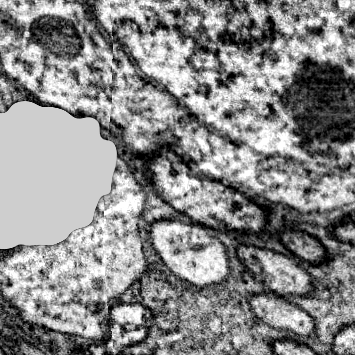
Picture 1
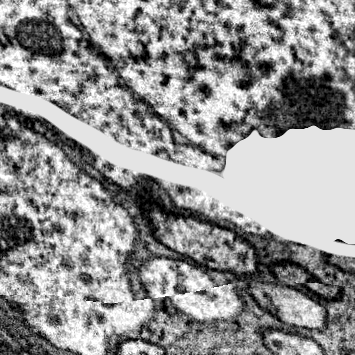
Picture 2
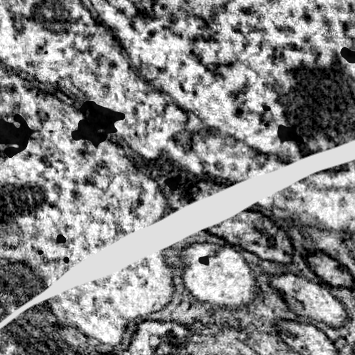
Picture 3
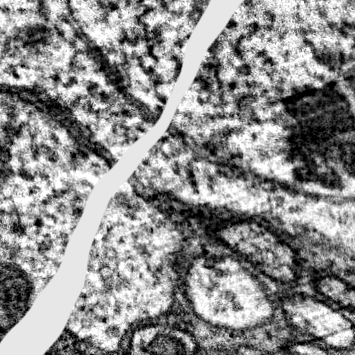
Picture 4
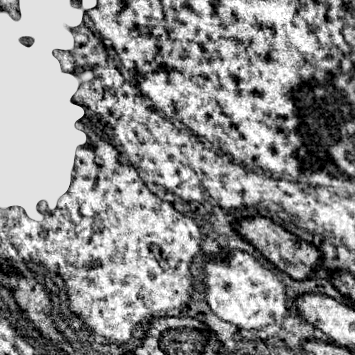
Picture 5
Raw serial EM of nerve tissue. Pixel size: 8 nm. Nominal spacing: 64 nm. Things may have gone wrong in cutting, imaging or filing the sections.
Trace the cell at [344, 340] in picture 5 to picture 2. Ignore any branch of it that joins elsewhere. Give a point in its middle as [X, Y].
[297, 309]

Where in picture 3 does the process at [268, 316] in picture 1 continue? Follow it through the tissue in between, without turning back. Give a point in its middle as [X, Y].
[305, 339]

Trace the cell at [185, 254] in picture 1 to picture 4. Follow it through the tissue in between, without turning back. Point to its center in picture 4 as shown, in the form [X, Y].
[220, 290]

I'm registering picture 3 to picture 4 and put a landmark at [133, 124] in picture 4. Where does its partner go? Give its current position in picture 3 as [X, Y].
[148, 106]

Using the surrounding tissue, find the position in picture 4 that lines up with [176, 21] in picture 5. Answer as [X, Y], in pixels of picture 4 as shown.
[160, 21]

